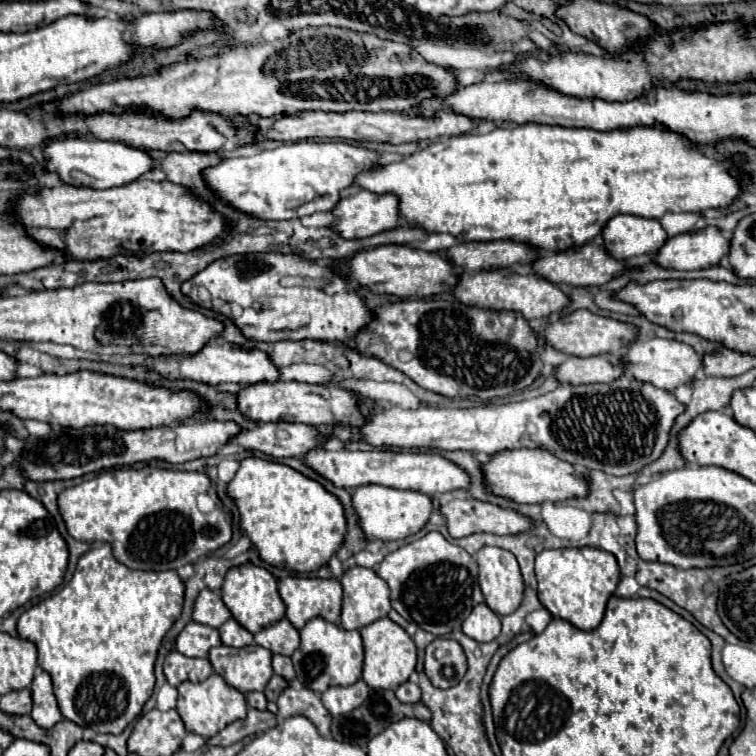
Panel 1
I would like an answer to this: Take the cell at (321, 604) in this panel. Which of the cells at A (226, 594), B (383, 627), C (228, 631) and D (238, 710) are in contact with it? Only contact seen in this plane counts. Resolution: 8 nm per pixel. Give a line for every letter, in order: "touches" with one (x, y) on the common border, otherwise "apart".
A: touches (282, 598)
B: apart
C: apart
D: apart

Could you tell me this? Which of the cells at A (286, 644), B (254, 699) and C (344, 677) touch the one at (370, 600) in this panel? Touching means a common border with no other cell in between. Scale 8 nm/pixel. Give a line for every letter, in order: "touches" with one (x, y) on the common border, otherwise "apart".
A: apart
B: apart
C: touches (347, 628)

